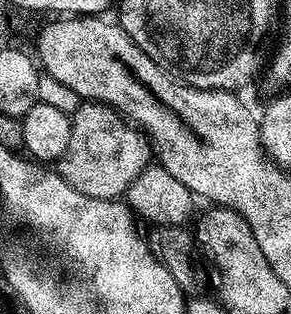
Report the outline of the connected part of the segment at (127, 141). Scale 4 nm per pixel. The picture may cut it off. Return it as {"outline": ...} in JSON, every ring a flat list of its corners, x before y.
{"outline":[[97,101,79,104,70,119,72,139,68,139,66,153,57,162,56,169,66,183,74,188,75,193,88,195,92,201,112,201,121,198,126,189,144,171,152,161,152,146,145,136,132,128,109,105,99,105]]}

